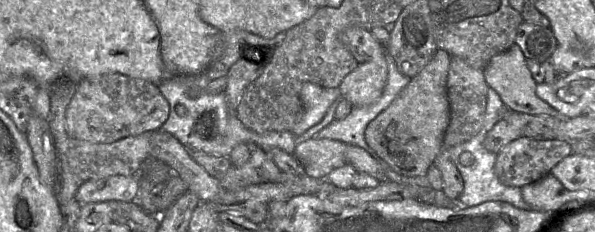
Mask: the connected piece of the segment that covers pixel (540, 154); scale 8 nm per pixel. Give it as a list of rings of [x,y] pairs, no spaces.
[[[522,135],[498,153],[495,171],[505,185],[521,188],[549,174],[555,165],[573,152],[572,147],[572,144],[559,139],[533,139]]]

